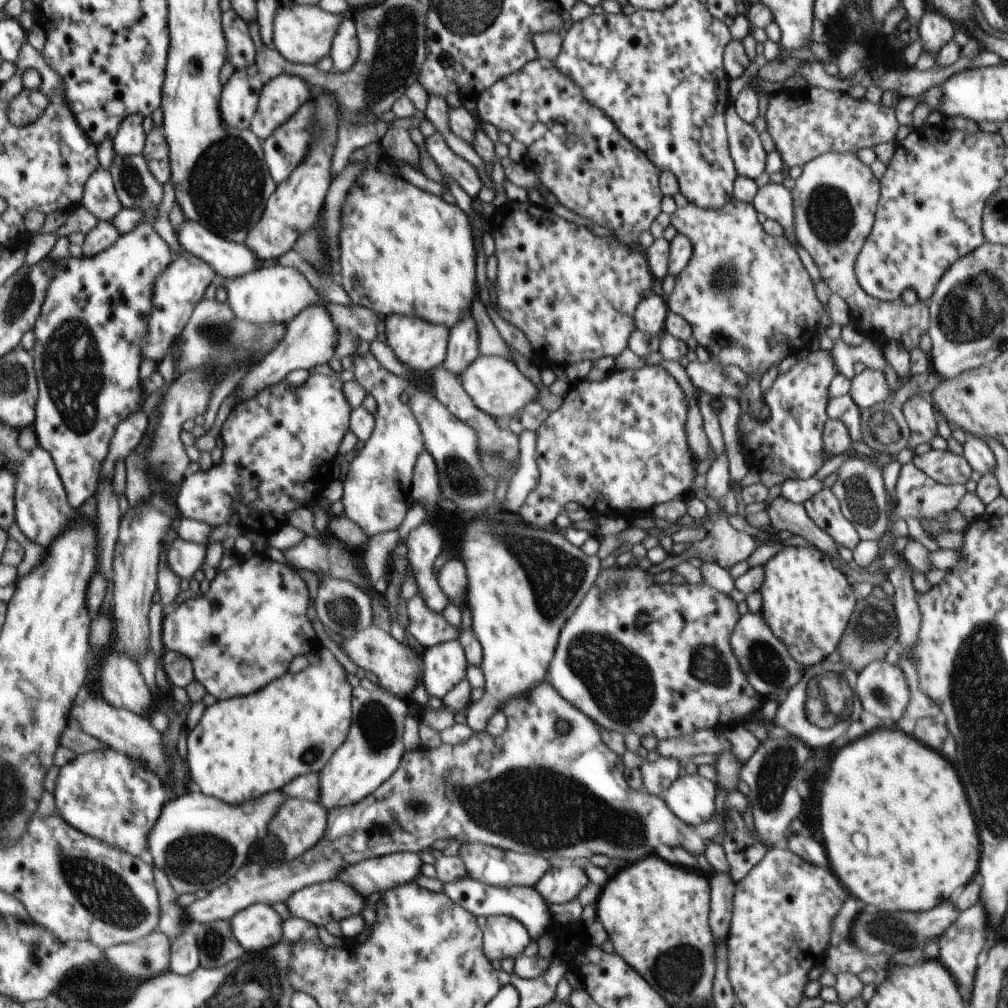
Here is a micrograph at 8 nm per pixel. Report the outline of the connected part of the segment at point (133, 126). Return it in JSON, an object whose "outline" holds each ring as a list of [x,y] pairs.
{"outline":[[[131,113],[121,123],[121,127],[113,139],[114,151],[125,156],[142,155],[146,138],[143,117],[137,113]]]}

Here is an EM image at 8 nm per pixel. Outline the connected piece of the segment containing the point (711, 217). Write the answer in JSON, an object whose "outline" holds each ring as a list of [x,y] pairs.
{"outline":[[[735,197],[720,209],[702,209],[689,203],[684,207],[678,207],[675,212],[669,215],[671,226],[683,236],[690,240],[692,246],[692,257],[689,264],[677,275],[677,280],[674,286],[672,295],[668,297],[667,308],[672,313],[678,314],[688,322],[691,327],[694,339],[698,341],[698,345],[702,346],[709,354],[710,359],[714,363],[722,364],[723,366],[733,365],[740,368],[744,373],[757,377],[761,377],[774,364],[780,362],[791,354],[802,354],[807,350],[808,345],[816,336],[819,321],[825,312],[822,304],[819,302],[815,294],[815,286],[812,283],[811,277],[808,275],[802,260],[797,254],[797,250],[787,242],[784,236],[772,237],[764,232],[760,222],[758,222],[757,211],[752,203],[741,202]]]}

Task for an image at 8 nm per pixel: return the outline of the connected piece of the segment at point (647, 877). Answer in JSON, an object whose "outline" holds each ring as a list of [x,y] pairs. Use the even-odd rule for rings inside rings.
{"outline":[[[651,854],[636,863],[624,863],[614,877],[610,877],[608,883],[602,888],[596,902],[596,919],[600,920],[608,933],[609,940],[614,945],[615,953],[618,954],[633,970],[648,982],[648,985],[660,994],[668,1004],[688,1006],[690,1002],[708,1002],[712,1000],[712,978],[714,978],[714,942],[712,932],[708,926],[708,912],[710,912],[710,886],[709,880],[701,870],[690,869],[661,859],[656,854]]]}

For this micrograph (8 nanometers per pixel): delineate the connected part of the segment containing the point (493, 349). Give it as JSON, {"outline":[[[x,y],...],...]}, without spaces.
{"outline":[[[479,288],[475,289],[472,300],[472,314],[479,331],[479,353],[482,355],[495,355],[507,360],[512,360],[512,350],[501,338],[496,326],[490,320],[487,310],[480,301]]]}

